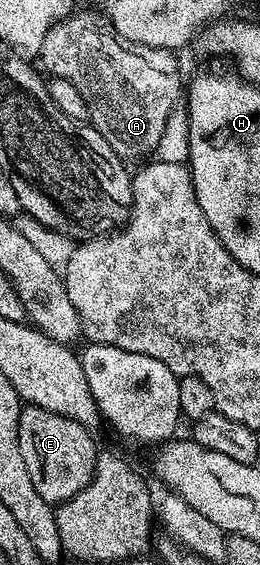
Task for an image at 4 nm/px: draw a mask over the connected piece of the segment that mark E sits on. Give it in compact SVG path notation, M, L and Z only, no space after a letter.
M23 405L18 421L20 456L24 456L24 468L28 468L32 485L46 502L67 502L94 479L99 447L94 446L94 438L90 434L93 433L87 427L76 420L68 420L68 416L48 412L48 408Z

